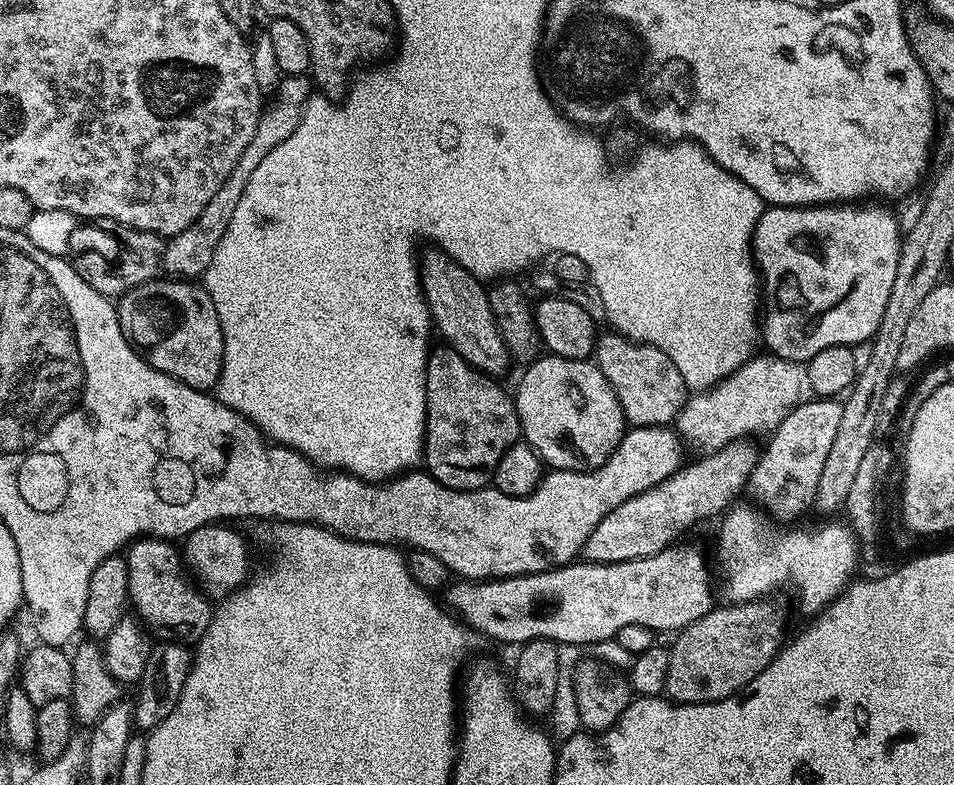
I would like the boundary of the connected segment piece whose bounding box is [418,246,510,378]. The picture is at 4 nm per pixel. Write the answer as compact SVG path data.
M432 246L428 253L421 255L418 260L420 270L420 289L424 291L424 301L432 315L432 323L437 333L445 336L447 347L454 349L471 368L477 372L493 378L499 377L499 372L504 372L510 365L508 347L502 342L502 334L494 322L494 314L490 310L490 302L485 285L476 277L470 275L457 260L452 259L447 251L439 252L439 247Z

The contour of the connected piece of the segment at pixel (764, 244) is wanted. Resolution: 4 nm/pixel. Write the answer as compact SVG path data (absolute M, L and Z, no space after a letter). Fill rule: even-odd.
M845 202L843 204L814 204L810 208L782 208L779 206L765 207L764 213L758 218L756 229L752 235L752 254L762 281L762 340L768 343L767 351L774 356L787 360L806 362L814 358L814 354L826 350L826 346L835 344L854 345L865 337L876 335L882 322L882 314L886 314L886 302L890 302L890 290L894 290L894 274L898 274L898 260L902 243L902 228L896 216L880 202Z

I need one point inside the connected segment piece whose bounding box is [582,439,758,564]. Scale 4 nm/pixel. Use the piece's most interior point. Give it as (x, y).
(642, 526)

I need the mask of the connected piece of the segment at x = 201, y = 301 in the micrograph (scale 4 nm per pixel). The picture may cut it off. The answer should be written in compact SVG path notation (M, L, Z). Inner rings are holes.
M184 278L151 279L125 292L115 301L115 306L116 318L120 323L122 334L143 356L144 361L154 366L154 370L162 374L170 374L170 378L199 392L215 389L222 368L224 343L214 302L210 302L207 292L199 283L189 282Z

